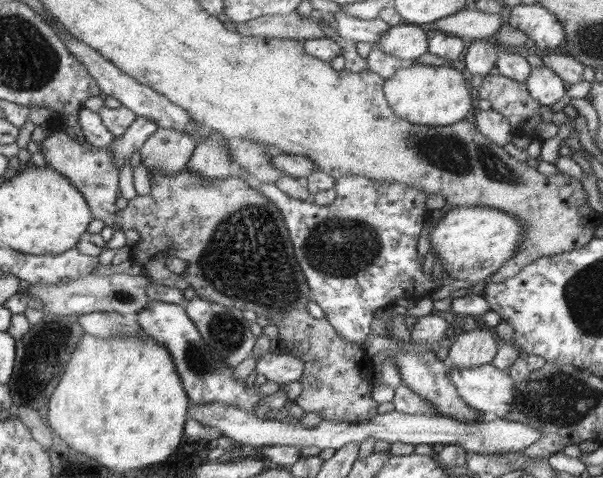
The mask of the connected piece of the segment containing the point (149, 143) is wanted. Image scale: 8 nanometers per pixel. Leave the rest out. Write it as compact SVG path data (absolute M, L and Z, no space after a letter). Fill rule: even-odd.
M158 128L139 149L148 171L176 175L186 168L196 143L187 131Z

